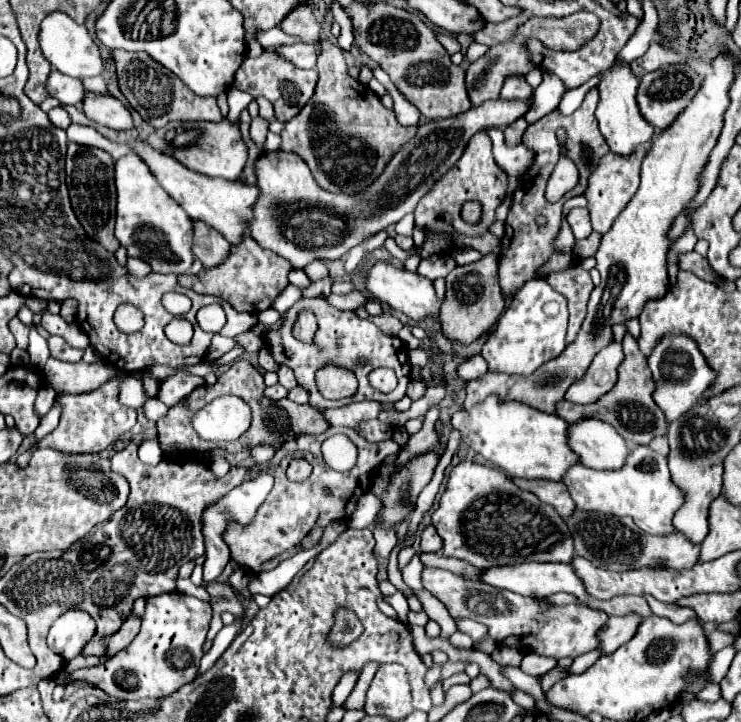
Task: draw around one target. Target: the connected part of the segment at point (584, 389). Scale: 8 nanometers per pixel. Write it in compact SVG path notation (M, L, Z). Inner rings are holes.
M619 342L607 344L593 362L589 364L585 376L575 380L571 388L565 394L565 400L575 402L575 404L591 404L599 400L605 392L609 392L617 380L617 366L623 360L623 350Z

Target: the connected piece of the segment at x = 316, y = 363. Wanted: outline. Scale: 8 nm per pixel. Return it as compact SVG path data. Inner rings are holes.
M317 298L317 300L299 300L291 310L287 310L287 320L285 320L285 326L277 332L277 338L281 340L281 354L275 352L275 358L279 362L279 358L283 358L283 364L287 364L289 368L293 368L295 376L297 376L297 384L303 386L309 394L309 406L325 412L325 410L331 410L331 408L341 408L345 404L351 404L351 402L359 402L359 400L377 400L377 402L383 402L383 404L393 404L395 400L403 398L405 396L405 390L407 390L407 384L411 380L411 364L409 364L407 348L403 341L395 336L387 336L383 334L373 322L369 320L363 320L359 318L355 312L341 312L333 306L329 306L325 300ZM301 310L311 310L317 318L317 332L313 336L313 342L307 344L307 342L301 342L293 336L293 322L297 318L297 314ZM327 360L331 360L333 364L341 364L349 370L353 370L357 374L357 380L359 380L359 390L355 396L351 398L345 398L345 400L339 400L339 402L331 402L331 400L325 400L317 386L315 386L315 372L327 364ZM379 366L387 366L387 368L393 368L397 378L399 378L399 386L389 392L389 394L381 394L377 392L375 388L371 388L369 380L367 380L367 374Z

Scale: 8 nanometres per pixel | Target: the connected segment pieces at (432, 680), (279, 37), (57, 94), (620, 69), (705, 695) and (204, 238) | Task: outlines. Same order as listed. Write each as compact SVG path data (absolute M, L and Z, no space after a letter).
M433 664L433 666L427 670L427 676L425 676L427 690L433 690L433 688L441 682L441 668L443 668L443 664Z
M279 28L275 32L257 32L257 40L267 48L267 46L281 46L281 44L299 44L301 40L297 36L283 34Z
M53 70L47 80L47 90L53 98L57 98L61 104L81 104L85 96L85 88L77 78L71 78L67 74L61 74L59 70Z
M615 60L611 68L603 70L599 74L601 82L599 82L599 94L601 94L601 100L599 100L599 106L597 106L597 120L599 120L599 128L601 128L601 134L605 136L611 152L619 152L623 156L629 156L637 144L645 144L645 142L651 142L651 136L653 136L653 128L651 124L647 124L647 120L643 120L641 112L639 112L639 106L637 106L637 86L639 86L639 80L637 76L631 72L629 64L625 62L619 62Z
M708 684L697 695L697 698L704 701L714 702L721 698L721 689L719 684Z
M195 222L193 252L201 260L203 268L207 270L207 268L215 268L215 266L223 264L223 260L227 260L227 256L231 252L231 244L227 244L227 240L219 232L215 232L211 226Z

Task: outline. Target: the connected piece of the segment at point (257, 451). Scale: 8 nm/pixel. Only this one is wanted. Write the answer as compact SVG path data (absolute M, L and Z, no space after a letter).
M255 446L255 448L251 450L251 458L255 460L255 464L257 464L257 466L271 462L273 454L275 454L275 450L273 450L271 446Z

